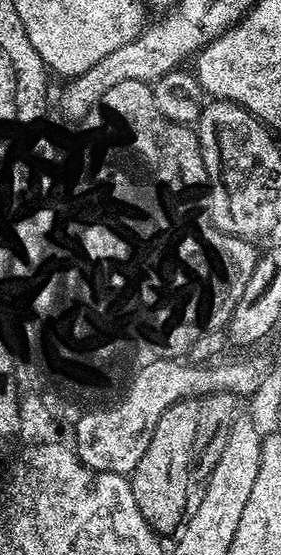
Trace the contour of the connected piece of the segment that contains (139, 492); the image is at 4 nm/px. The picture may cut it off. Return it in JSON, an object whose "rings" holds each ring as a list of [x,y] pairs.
{"rings":[[[181,400],[166,407],[150,435],[148,448],[130,473],[136,506],[150,527],[160,536],[173,535],[183,524],[188,502],[188,480],[192,478],[194,440],[196,436],[198,403]]]}

